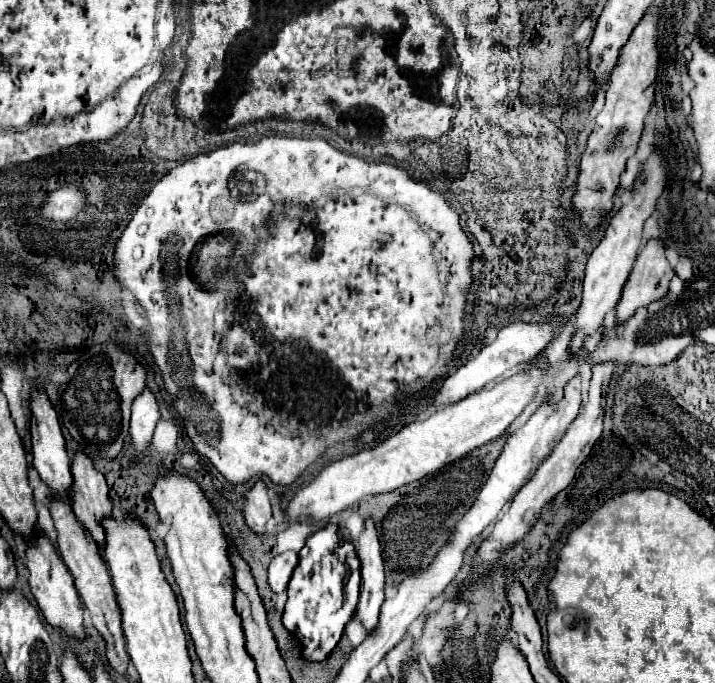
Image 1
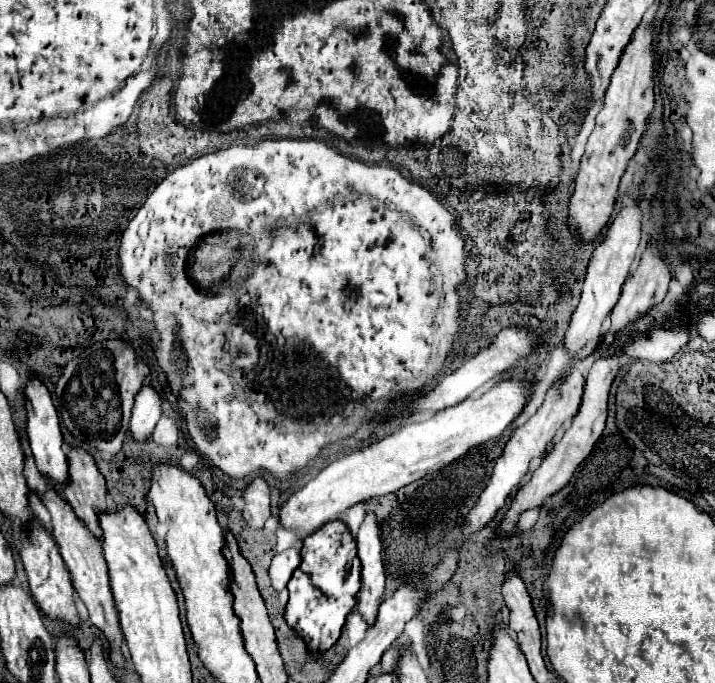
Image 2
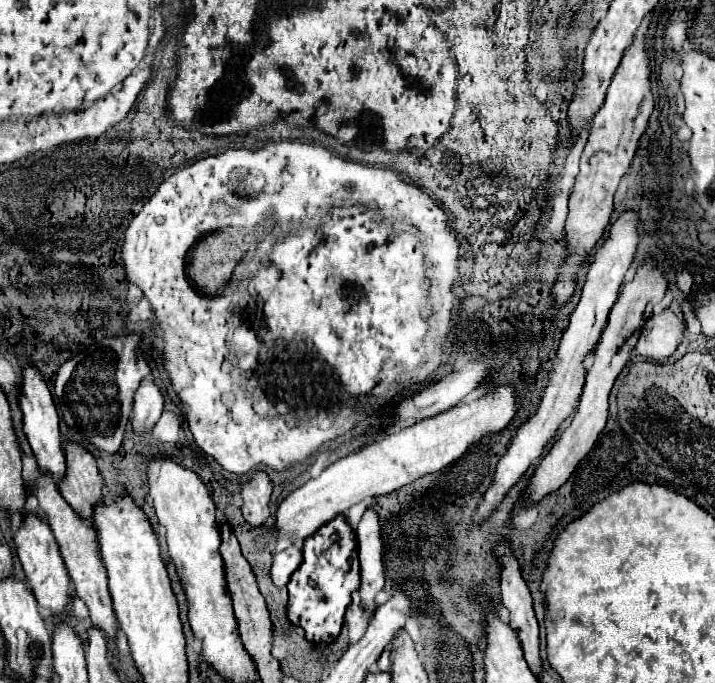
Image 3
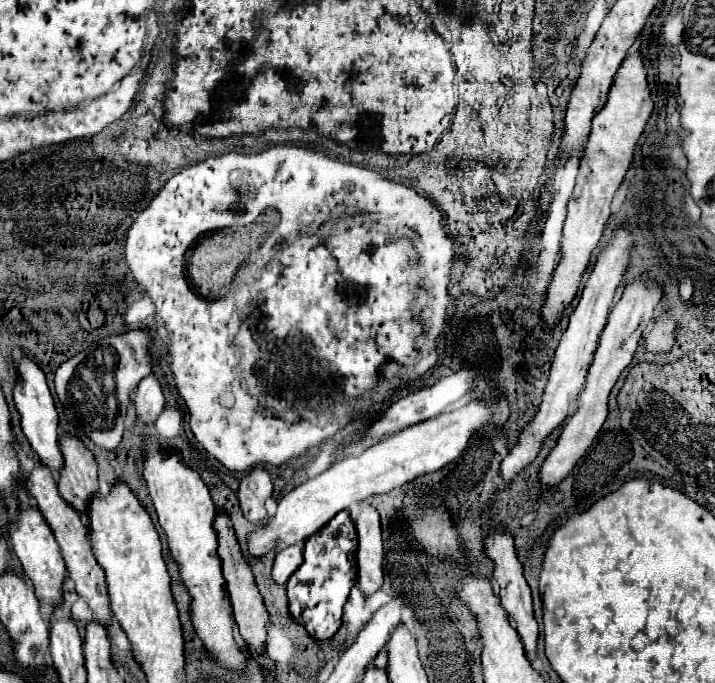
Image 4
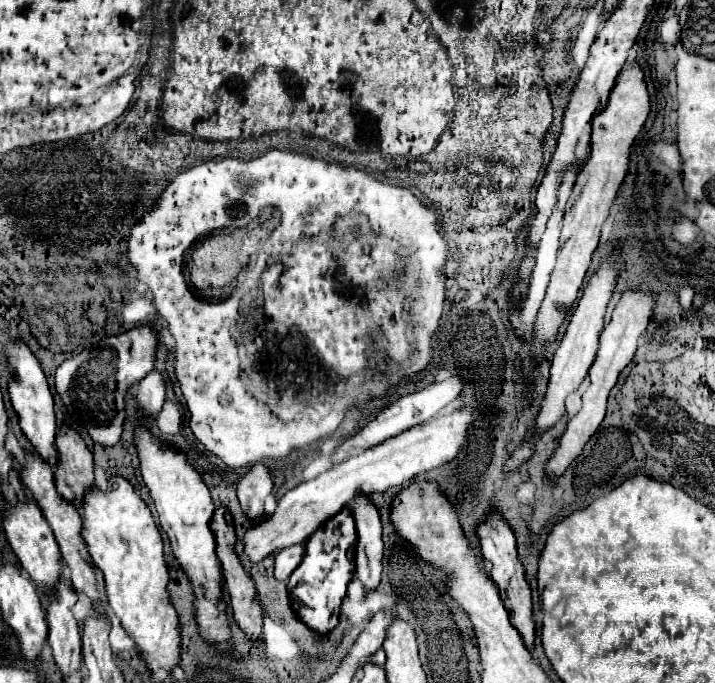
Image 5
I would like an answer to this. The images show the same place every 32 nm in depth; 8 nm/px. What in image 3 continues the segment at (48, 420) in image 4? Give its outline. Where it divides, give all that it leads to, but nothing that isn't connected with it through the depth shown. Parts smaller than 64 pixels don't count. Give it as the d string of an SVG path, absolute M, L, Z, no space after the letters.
M26 368L24 370L24 380L20 386L20 408L24 412L24 432L28 436L28 442L32 446L32 452L36 456L36 464L40 470L62 478L66 472L66 458L62 452L62 438L60 438L60 428L58 428L58 412L52 402L52 394L42 378L42 374L36 368Z

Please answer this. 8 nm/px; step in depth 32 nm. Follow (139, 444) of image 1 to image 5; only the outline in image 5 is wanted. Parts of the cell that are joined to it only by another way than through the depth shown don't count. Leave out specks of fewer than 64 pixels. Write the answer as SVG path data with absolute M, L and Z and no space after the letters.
M152 370L148 376L144 376L138 384L138 394L136 394L136 402L138 408L142 410L144 418L154 418L166 398L166 386L164 386L164 378Z

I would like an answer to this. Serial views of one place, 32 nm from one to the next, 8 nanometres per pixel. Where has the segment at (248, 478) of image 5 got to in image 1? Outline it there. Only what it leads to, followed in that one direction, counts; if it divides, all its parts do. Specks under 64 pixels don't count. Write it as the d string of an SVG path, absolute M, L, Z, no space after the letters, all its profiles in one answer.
M256 482L254 488L246 494L244 520L256 534L264 534L266 532L266 522L270 518L272 518L272 508L270 508L268 488L264 486L264 482Z

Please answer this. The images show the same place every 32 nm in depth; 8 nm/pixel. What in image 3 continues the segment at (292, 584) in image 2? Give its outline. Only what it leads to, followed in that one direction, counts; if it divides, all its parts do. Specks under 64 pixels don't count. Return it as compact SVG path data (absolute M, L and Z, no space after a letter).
M338 518L322 526L310 538L306 538L302 550L298 546L282 550L272 560L270 578L276 588L284 588L288 584L290 624L304 628L306 640L314 646L332 644L338 638L340 628L344 624L344 614L352 604L352 592L360 588L360 564L356 556L356 536L352 528L346 520Z

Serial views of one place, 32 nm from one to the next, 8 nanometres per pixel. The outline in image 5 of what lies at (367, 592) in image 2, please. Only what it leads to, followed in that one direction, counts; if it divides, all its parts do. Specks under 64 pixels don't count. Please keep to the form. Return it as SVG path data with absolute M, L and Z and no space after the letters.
M368 498L356 500L356 576L362 582L366 592L372 592L380 584L382 574L382 526L378 510L370 504Z

